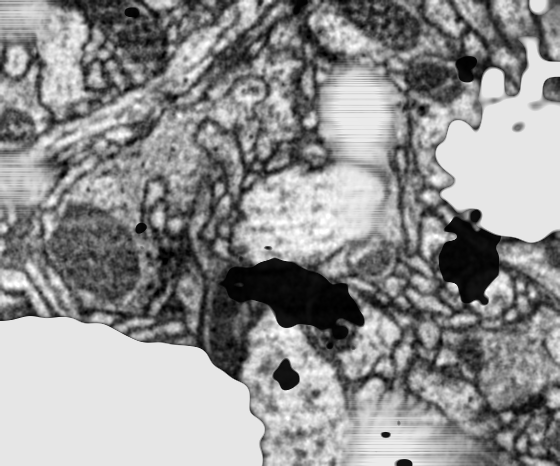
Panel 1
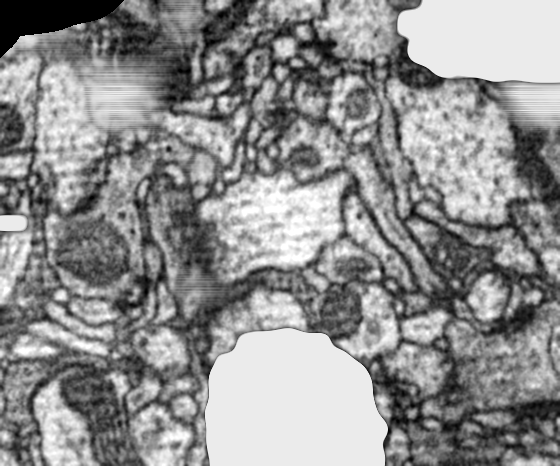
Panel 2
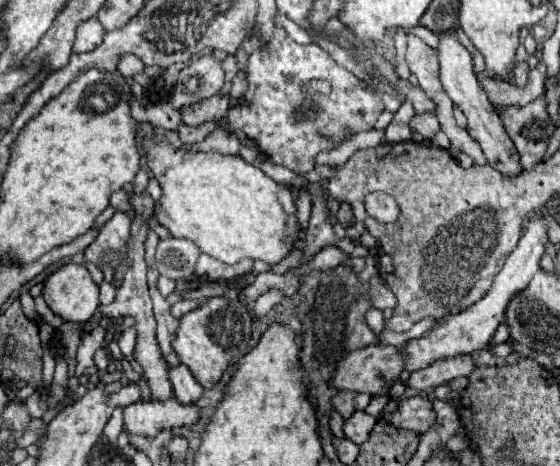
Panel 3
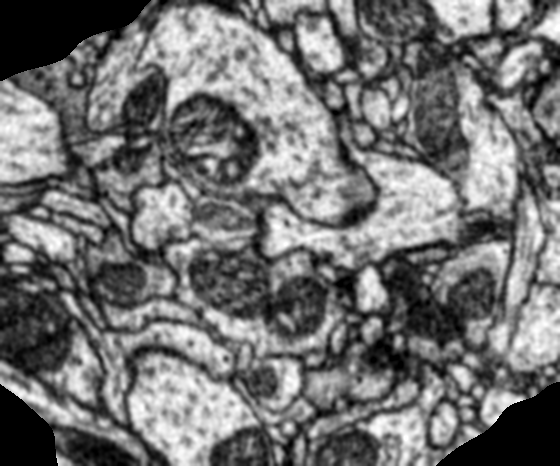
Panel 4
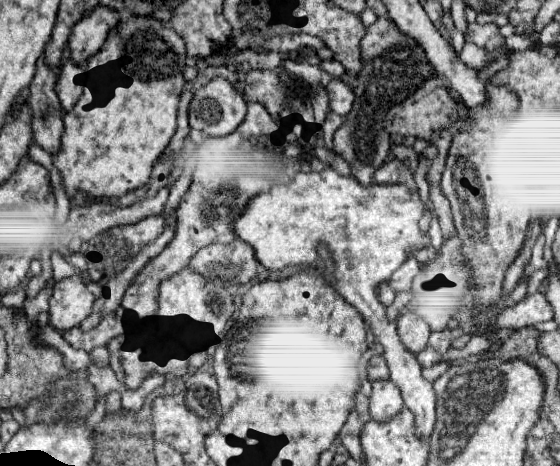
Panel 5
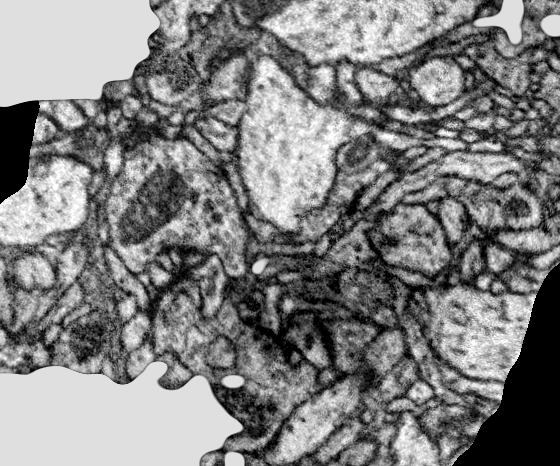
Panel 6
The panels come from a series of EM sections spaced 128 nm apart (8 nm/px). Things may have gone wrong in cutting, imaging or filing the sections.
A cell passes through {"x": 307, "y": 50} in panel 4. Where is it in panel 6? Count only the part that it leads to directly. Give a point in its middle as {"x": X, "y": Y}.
{"x": 421, "y": 392}

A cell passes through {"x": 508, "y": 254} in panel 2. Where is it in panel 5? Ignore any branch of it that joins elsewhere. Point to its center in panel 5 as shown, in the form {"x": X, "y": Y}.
{"x": 86, "y": 222}

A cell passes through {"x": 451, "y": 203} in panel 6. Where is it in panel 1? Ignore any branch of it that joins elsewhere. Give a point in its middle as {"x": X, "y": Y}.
{"x": 367, "y": 400}

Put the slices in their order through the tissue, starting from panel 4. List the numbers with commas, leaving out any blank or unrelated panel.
4, 5, 2, 1, 3, 6

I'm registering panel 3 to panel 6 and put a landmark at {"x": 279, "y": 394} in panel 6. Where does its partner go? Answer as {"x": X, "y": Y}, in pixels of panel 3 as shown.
{"x": 413, "y": 308}

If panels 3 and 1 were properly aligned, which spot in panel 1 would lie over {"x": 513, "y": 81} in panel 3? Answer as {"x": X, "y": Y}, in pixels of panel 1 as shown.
{"x": 46, "y": 81}

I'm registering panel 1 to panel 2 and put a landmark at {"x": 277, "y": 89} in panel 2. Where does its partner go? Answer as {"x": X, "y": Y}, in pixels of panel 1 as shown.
{"x": 277, "y": 89}

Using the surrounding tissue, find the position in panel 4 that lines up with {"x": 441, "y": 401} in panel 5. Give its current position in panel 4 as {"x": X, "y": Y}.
{"x": 364, "y": 22}

